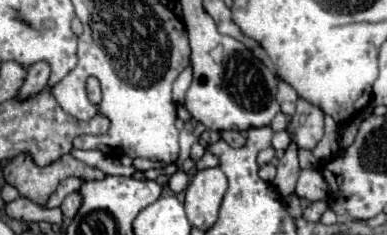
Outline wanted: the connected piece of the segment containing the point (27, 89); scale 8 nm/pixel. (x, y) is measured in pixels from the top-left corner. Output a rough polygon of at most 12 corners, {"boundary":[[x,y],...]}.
{"boundary":[[29,66],[19,98],[35,96],[47,88],[51,66]]}

